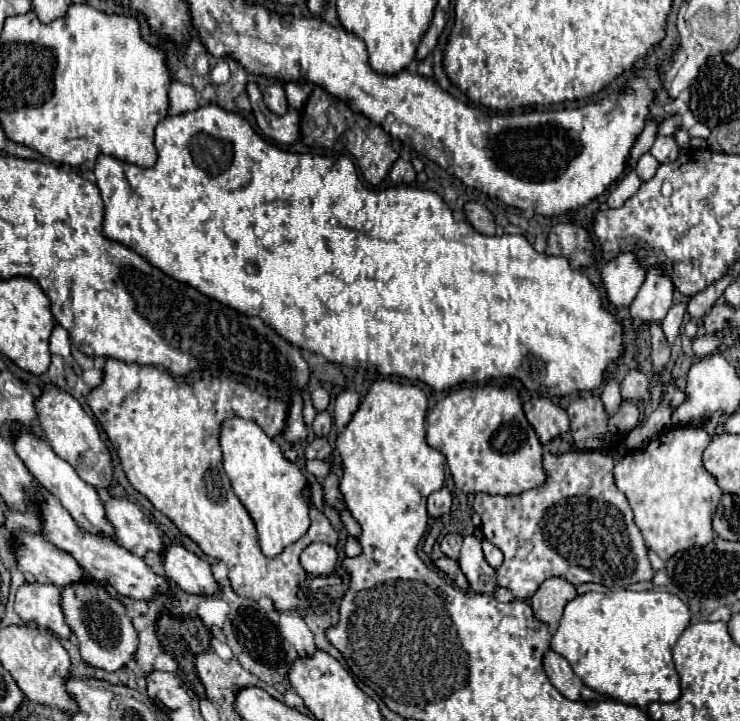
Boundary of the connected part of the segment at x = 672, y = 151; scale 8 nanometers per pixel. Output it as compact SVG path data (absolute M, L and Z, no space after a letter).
M657 137L651 151L649 151L659 163L669 163L669 161L675 161L677 155L679 155L679 149L677 149L677 143L673 137Z

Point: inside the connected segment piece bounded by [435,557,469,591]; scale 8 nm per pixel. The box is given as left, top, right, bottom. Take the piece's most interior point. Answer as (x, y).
(450, 566)

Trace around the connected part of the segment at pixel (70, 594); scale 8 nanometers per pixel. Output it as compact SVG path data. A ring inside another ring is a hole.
M77 583L61 591L61 607L65 611L65 621L69 623L73 635L79 639L81 657L103 671L123 669L137 651L137 631L131 625L127 609L113 599L105 589L95 583Z

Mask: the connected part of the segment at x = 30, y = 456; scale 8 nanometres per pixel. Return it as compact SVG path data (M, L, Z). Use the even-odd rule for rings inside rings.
M21 433L21 437L15 439L13 443L15 443L17 455L23 459L23 463L33 473L37 483L61 501L61 505L71 513L71 517L75 519L75 523L81 529L85 529L87 533L93 533L93 535L107 535L107 537L115 539L113 525L109 525L109 519L105 517L105 505L103 505L99 493L91 485L87 485L83 479L79 479L79 475L67 461L57 457L55 451L45 441L33 437L31 433Z

